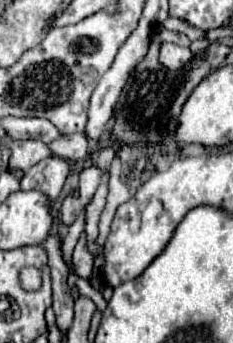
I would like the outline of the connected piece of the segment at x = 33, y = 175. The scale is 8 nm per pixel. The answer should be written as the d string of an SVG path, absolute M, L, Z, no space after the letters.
M48 157L24 173L24 177L20 181L20 189L42 191L54 201L66 181L66 177L68 177L68 163L60 157Z

